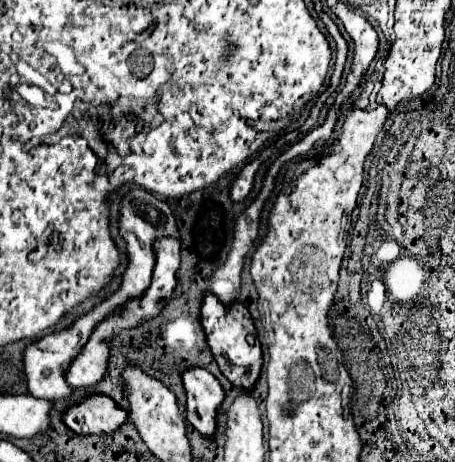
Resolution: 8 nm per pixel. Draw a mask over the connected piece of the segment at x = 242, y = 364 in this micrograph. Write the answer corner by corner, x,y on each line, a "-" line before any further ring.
212,292
204,294
202,298
202,320
200,324
204,324
204,334
206,334
206,342
212,350
212,356
220,368
220,372
234,384
234,386
240,386
240,388
252,388
260,376
260,366
262,366
262,348
260,348
260,342
258,342
258,336
256,336
256,328
254,328
254,322
252,322
252,316
248,312
248,308
242,304
242,302
232,302
230,306
228,304
222,304

